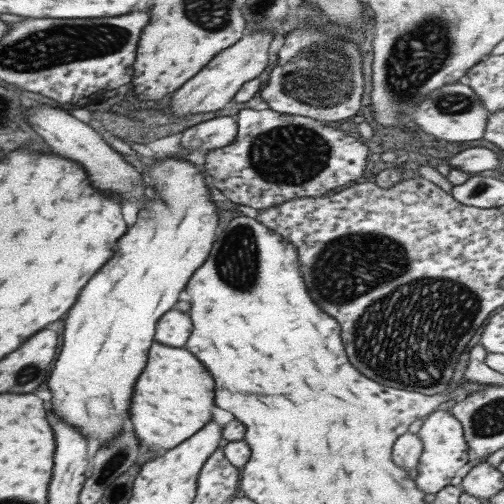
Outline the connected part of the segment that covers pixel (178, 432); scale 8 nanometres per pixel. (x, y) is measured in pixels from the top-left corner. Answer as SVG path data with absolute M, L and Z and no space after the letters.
M153 340L145 372L139 374L135 382L135 394L131 398L131 426L139 440L139 448L143 452L155 450L171 450L199 430L211 420L213 408L213 380L209 372L203 368L199 358L185 348L171 348L163 346Z

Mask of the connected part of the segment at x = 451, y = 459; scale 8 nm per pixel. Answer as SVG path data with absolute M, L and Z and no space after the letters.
M435 410L425 418L425 422L417 434L423 442L423 452L419 456L417 466L413 468L413 482L425 494L437 494L445 486L449 486L449 480L455 476L455 472L467 464L469 446L463 436L463 426L457 418L453 418L453 414Z

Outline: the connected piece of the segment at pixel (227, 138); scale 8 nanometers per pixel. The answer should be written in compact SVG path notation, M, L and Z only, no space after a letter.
M219 116L211 118L207 122L195 124L181 132L181 146L187 152L199 150L199 152L209 152L213 148L223 148L235 140L237 126L235 126L235 116Z

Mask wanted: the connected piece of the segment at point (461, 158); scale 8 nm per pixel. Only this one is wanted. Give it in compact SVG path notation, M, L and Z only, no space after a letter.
M467 148L453 158L447 158L447 168L471 176L479 176L485 170L495 170L499 166L495 154L487 148Z

